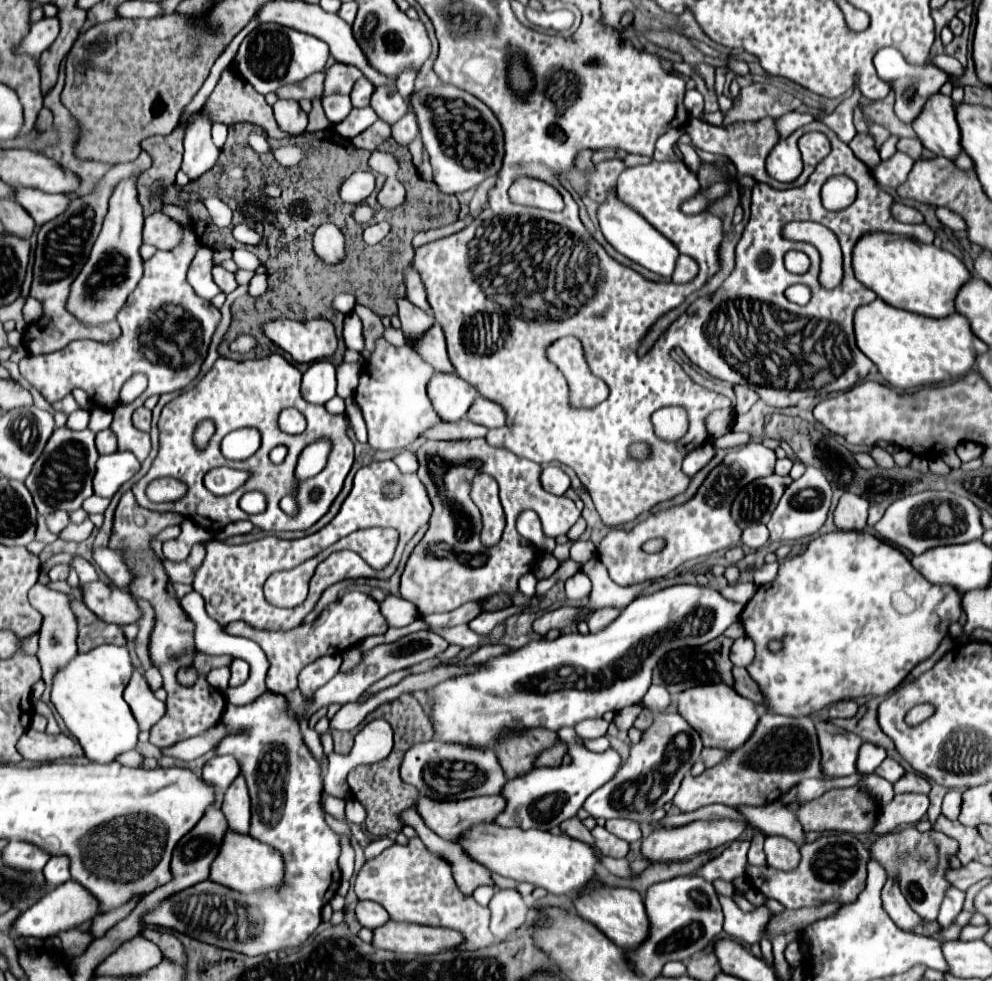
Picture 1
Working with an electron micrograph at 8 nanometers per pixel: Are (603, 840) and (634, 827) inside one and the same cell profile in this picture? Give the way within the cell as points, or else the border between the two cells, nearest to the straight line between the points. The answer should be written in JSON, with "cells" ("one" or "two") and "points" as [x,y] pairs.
{"cells":"two","points":[[605,826],[608,832],[611,832],[614,836],[617,836],[618,838],[621,838],[622,840],[625,840],[629,843]]}

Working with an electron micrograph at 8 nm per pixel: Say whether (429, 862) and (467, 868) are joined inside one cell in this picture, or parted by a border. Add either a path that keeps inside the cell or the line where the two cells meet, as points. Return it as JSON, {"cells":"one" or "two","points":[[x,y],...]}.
{"cells":"two","points":[[417,837],[424,841],[429,851],[442,855],[451,863],[453,879],[456,882],[457,888],[465,896],[472,895]]}

